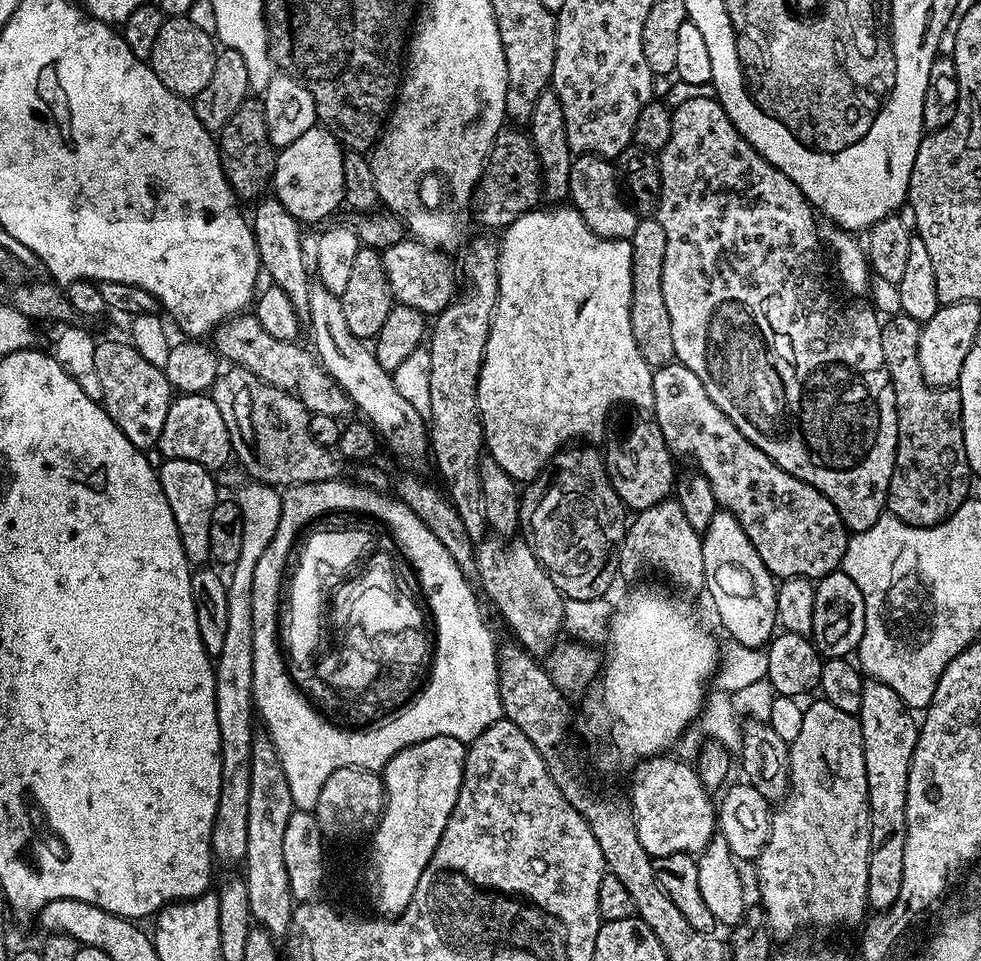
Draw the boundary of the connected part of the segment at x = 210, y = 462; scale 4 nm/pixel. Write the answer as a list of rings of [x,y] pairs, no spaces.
[[[190,392],[180,394],[173,399],[170,410],[166,414],[166,422],[162,425],[162,434],[158,452],[164,460],[185,460],[198,462],[203,468],[217,470],[227,460],[233,459],[230,434],[226,430],[226,422],[222,422],[222,414],[211,395]]]

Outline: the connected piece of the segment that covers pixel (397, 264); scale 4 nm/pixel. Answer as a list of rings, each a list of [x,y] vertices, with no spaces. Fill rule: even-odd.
[[[401,238],[398,243],[383,249],[382,266],[386,270],[386,282],[390,282],[392,299],[425,314],[435,314],[452,303],[456,276],[447,255],[437,254],[433,249],[411,238]]]

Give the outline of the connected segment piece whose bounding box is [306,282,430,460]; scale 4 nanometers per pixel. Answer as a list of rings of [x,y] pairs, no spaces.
[[[316,282],[311,285],[310,290],[310,306],[308,309],[310,310],[310,318],[306,321],[307,327],[312,327],[312,344],[311,347],[314,349],[315,355],[320,361],[320,364],[323,366],[324,371],[327,372],[328,376],[334,378],[336,382],[338,382],[340,388],[343,390],[345,394],[352,400],[353,407],[358,411],[362,412],[365,416],[363,416],[370,424],[374,425],[375,431],[378,433],[379,439],[381,441],[384,440],[388,443],[388,448],[393,452],[396,456],[405,456],[408,460],[420,460],[423,456],[427,457],[430,452],[430,428],[426,423],[425,417],[422,417],[418,414],[418,410],[414,410],[414,406],[410,406],[410,402],[406,402],[406,398],[402,398],[402,394],[398,394],[398,386],[394,386],[394,382],[392,381],[391,372],[385,371],[382,366],[378,366],[378,360],[375,356],[375,351],[369,347],[365,341],[360,340],[354,334],[350,334],[350,326],[346,326],[346,318],[342,318],[342,306],[340,305],[340,297],[335,292],[330,292],[323,288],[320,283]]]

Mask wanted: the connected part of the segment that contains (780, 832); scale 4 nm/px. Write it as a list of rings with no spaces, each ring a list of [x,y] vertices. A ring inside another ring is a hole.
[[[816,698],[812,705],[804,708],[802,731],[790,746],[788,771],[790,791],[772,813],[768,841],[754,864],[756,880],[760,883],[758,900],[763,905],[768,929],[777,941],[788,940],[799,928],[808,928],[811,924],[820,928],[832,928],[835,924],[859,925],[869,911],[868,783],[859,719],[853,713],[838,710],[838,706],[830,706],[830,702]]]

